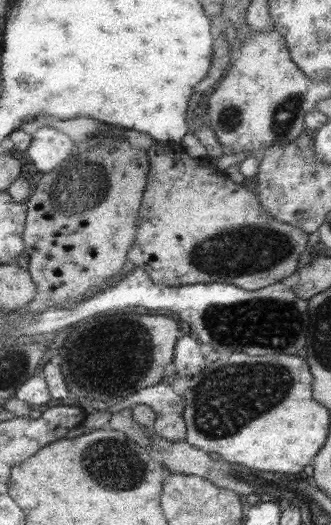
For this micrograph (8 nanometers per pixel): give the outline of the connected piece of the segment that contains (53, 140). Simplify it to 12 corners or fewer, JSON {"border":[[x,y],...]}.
{"border":[[36,125],[27,151],[40,171],[56,171],[76,142],[54,127]]}

